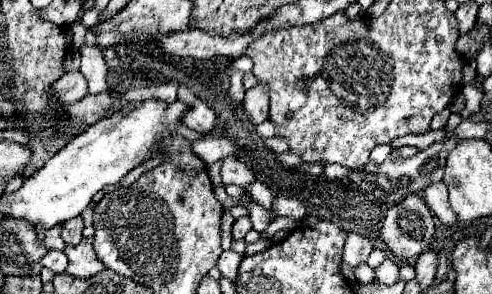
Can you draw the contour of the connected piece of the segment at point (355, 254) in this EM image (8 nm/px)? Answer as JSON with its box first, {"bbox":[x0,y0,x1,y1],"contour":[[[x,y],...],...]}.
{"bbox":[344,233,372,269],"contour":[[[348,233],[348,239],[346,239],[346,245],[344,245],[344,263],[350,265],[352,269],[366,263],[368,255],[372,253],[372,243],[370,239],[366,239],[364,235],[358,235],[358,233]]]}

